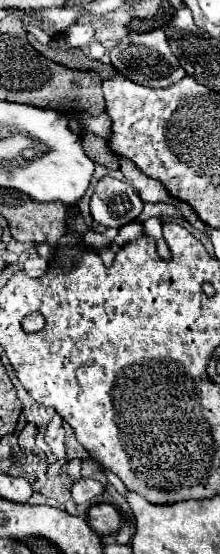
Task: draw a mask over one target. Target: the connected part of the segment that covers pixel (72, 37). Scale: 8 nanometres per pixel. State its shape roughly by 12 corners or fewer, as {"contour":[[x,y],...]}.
{"contour":[[77,23],[67,31],[73,47],[87,45],[95,35],[89,23]]}

